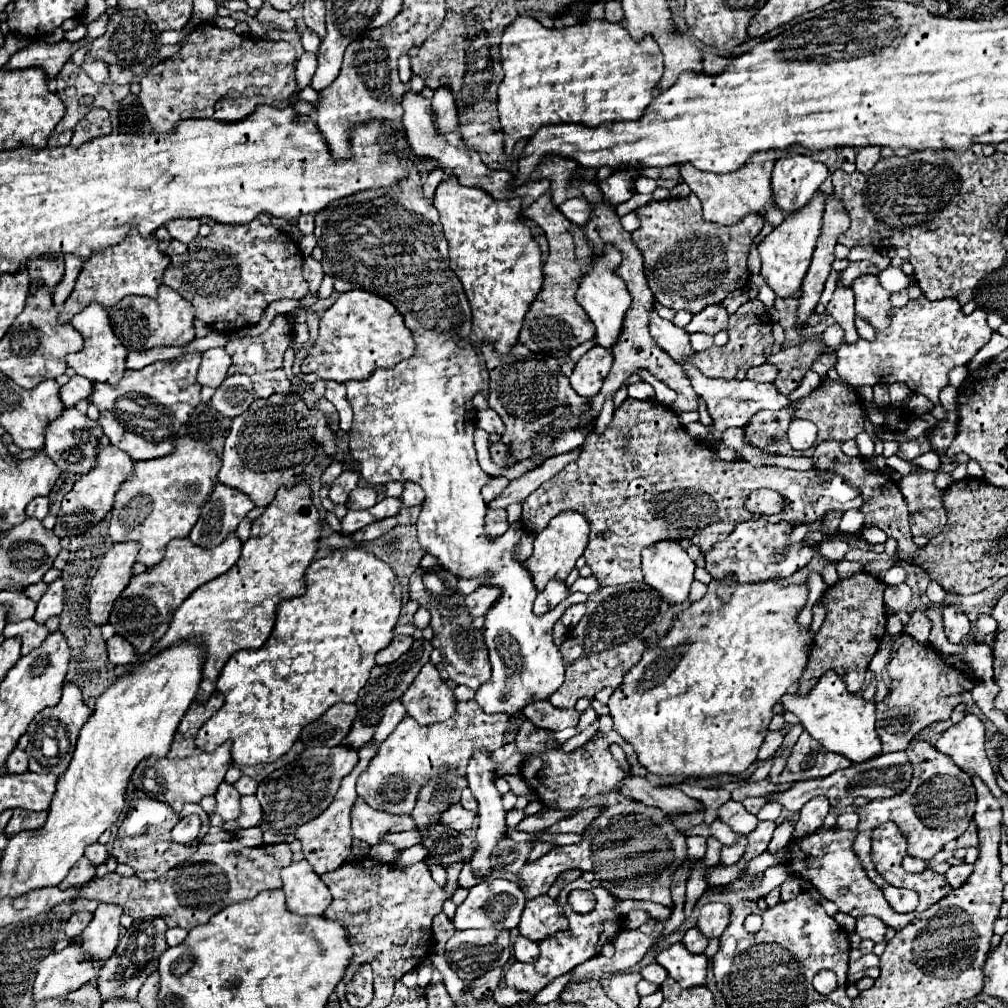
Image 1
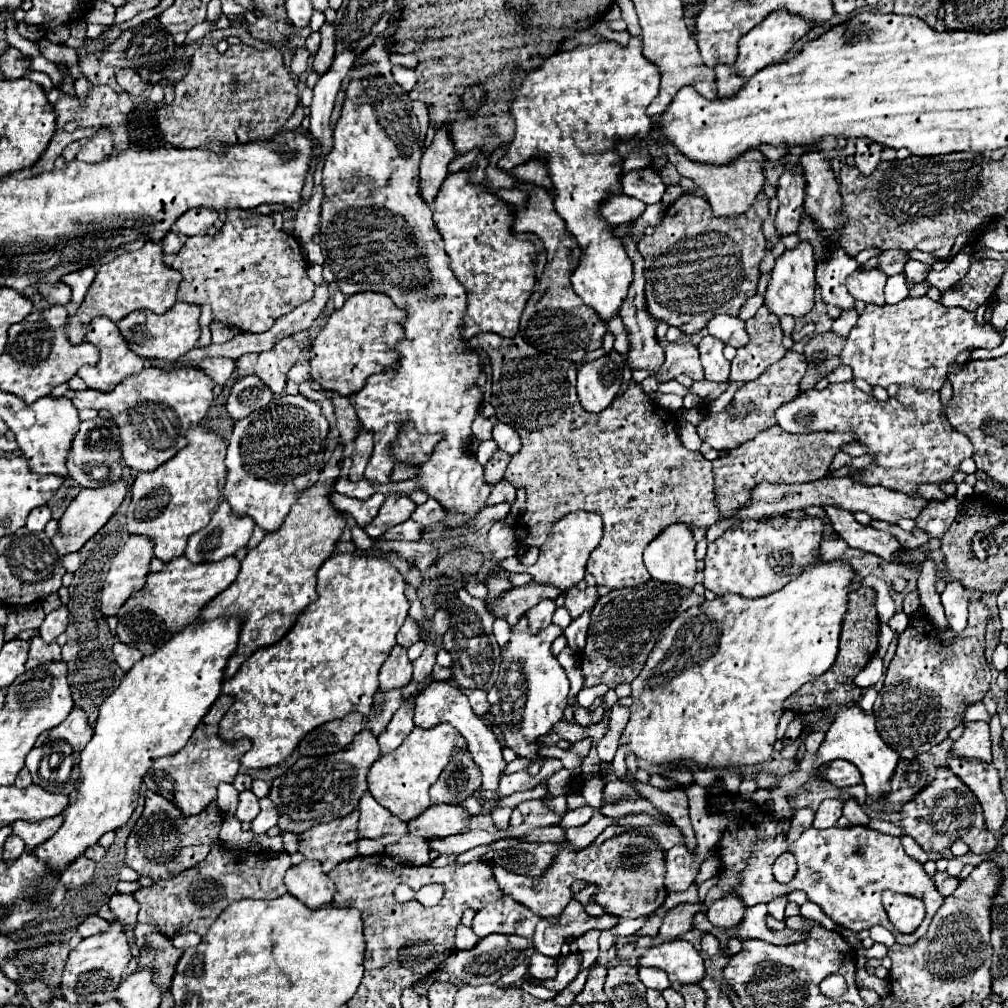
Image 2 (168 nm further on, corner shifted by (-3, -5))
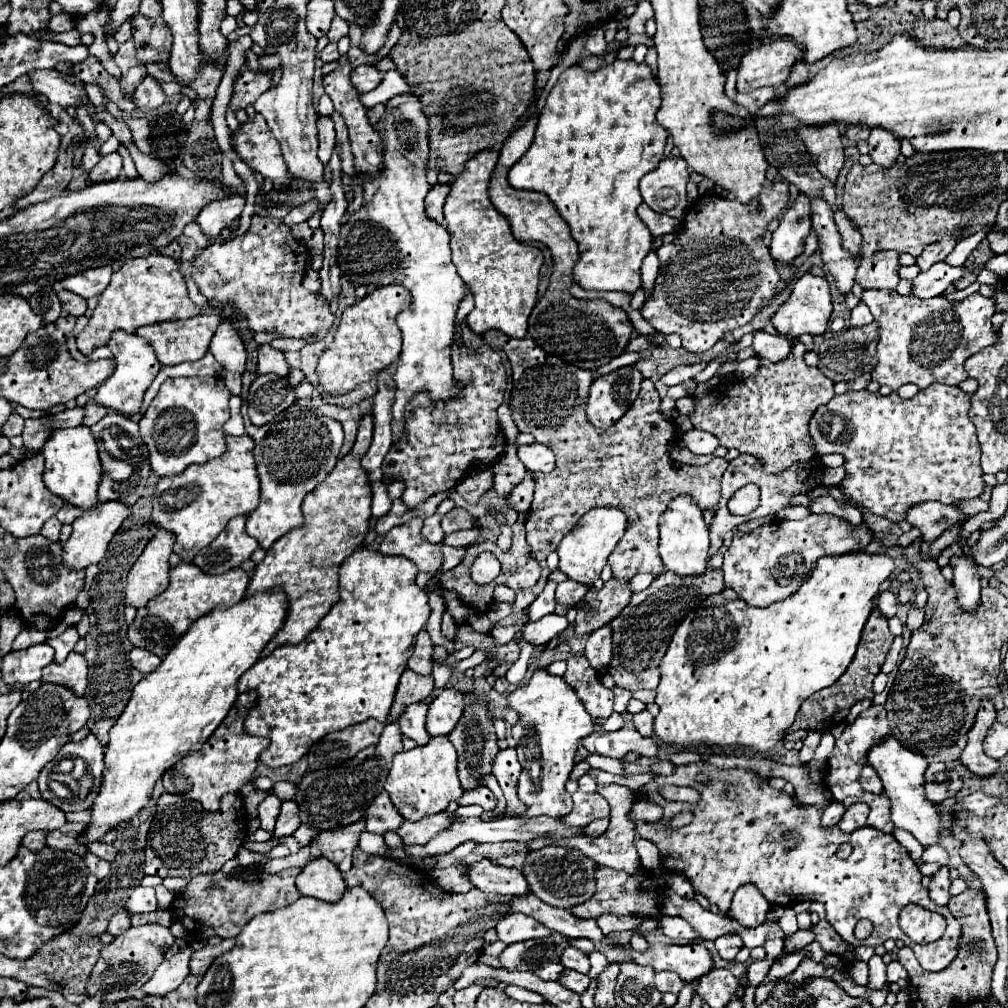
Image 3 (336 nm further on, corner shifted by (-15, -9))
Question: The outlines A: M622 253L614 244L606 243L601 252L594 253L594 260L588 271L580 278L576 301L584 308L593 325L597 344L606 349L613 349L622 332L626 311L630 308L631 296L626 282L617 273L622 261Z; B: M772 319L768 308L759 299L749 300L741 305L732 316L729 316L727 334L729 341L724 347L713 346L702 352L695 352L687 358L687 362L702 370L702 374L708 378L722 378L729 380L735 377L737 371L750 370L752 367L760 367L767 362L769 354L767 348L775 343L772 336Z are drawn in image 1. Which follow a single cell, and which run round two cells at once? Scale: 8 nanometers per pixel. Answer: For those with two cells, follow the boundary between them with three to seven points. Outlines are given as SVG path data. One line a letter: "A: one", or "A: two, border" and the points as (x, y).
A: one
B: one

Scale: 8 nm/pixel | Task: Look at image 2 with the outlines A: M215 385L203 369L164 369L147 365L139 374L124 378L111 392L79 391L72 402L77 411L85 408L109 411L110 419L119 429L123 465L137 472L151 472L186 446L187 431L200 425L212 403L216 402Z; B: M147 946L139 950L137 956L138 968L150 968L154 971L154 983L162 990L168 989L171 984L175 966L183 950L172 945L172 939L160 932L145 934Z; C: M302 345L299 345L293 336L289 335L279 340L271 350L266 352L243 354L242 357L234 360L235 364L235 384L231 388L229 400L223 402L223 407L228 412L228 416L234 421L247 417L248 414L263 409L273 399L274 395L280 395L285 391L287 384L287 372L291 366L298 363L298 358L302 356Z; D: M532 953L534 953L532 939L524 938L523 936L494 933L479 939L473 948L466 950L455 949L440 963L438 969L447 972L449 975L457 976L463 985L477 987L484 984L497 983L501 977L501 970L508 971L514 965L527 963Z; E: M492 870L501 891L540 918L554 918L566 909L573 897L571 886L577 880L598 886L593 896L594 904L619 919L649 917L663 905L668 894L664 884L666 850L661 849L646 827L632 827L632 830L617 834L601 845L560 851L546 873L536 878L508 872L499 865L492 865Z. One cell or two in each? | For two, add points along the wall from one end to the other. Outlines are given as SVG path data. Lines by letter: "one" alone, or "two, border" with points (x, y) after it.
A: one
B: one
C: two, border (237, 377), (249, 374), (256, 375), (273, 395)
D: one
E: one

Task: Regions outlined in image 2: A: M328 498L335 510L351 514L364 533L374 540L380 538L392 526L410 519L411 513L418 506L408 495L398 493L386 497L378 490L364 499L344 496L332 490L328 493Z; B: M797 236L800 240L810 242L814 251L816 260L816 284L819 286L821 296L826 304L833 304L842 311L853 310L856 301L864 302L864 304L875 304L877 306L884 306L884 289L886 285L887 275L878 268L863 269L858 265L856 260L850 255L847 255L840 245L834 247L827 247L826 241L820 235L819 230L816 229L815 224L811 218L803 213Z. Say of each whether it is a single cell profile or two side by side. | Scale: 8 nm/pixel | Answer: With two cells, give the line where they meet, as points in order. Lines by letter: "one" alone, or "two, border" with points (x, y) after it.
A: two, border (386, 497), (376, 514), (362, 527)
B: two, border (859, 266), (845, 280), (846, 289), (855, 301)

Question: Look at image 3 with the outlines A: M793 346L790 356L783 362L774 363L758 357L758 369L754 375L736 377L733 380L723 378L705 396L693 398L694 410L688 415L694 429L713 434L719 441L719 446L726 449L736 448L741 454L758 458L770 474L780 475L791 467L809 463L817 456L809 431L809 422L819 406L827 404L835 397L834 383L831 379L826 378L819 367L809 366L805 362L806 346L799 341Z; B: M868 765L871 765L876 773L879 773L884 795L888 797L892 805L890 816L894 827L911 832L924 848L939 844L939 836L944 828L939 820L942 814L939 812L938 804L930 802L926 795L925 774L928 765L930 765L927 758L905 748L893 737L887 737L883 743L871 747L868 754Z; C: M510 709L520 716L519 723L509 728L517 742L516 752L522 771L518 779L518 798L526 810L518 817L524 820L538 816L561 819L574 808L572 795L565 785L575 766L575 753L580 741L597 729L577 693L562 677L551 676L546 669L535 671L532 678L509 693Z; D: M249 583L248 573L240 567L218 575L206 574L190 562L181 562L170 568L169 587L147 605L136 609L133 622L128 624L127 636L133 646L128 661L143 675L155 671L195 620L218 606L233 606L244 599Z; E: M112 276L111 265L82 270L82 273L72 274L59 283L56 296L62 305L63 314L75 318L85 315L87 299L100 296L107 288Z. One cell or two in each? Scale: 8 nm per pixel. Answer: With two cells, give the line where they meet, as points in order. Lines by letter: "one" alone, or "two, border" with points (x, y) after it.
A: one
B: one
C: one
D: two, border (133, 647), (145, 647), (161, 659)
E: two, border (60, 288), (66, 288), (86, 299)

